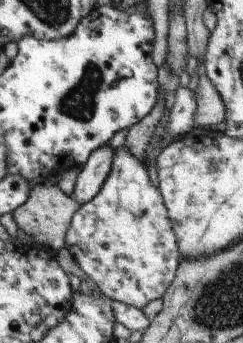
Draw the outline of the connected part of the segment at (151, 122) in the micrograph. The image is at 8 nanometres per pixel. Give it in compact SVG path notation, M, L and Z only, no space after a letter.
M162 97L158 98L158 103L156 107L148 114L146 117L143 117L138 123L135 123L130 127L127 138L126 138L126 149L138 159L138 161L144 161L144 153L148 148L149 142L151 141L160 119L164 117L164 101Z

